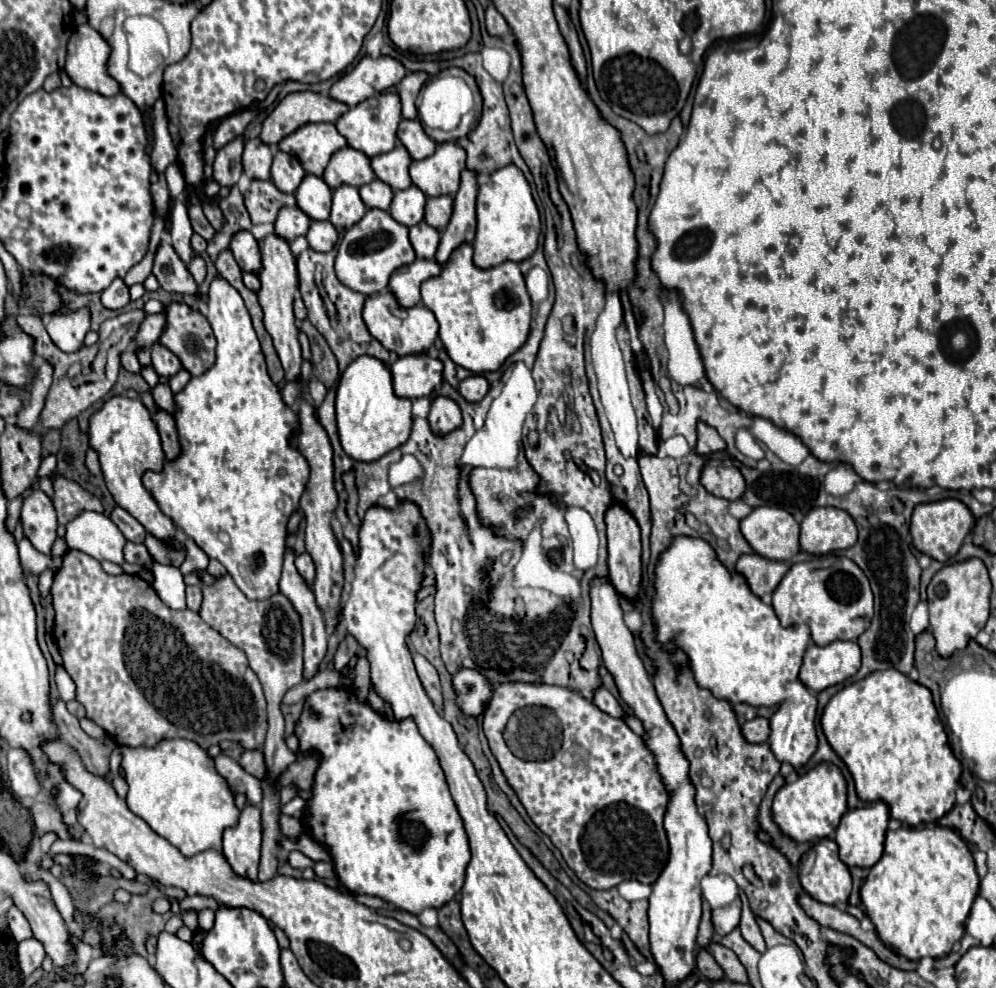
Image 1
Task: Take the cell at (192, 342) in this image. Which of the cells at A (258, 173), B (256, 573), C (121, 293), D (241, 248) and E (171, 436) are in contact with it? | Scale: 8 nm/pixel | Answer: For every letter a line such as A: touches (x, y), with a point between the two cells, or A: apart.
A: apart
B: touches (215, 347)
C: apart
D: apart
E: apart

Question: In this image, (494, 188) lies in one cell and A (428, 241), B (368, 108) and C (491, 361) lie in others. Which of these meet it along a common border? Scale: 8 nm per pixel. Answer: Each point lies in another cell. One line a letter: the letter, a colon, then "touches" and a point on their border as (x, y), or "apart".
A: apart
B: apart
C: touches (489, 267)

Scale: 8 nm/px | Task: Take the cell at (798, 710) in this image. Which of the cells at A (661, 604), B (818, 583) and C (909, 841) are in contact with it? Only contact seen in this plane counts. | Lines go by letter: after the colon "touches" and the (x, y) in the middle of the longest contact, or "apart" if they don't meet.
A: touches (785, 689)
B: apart
C: apart

